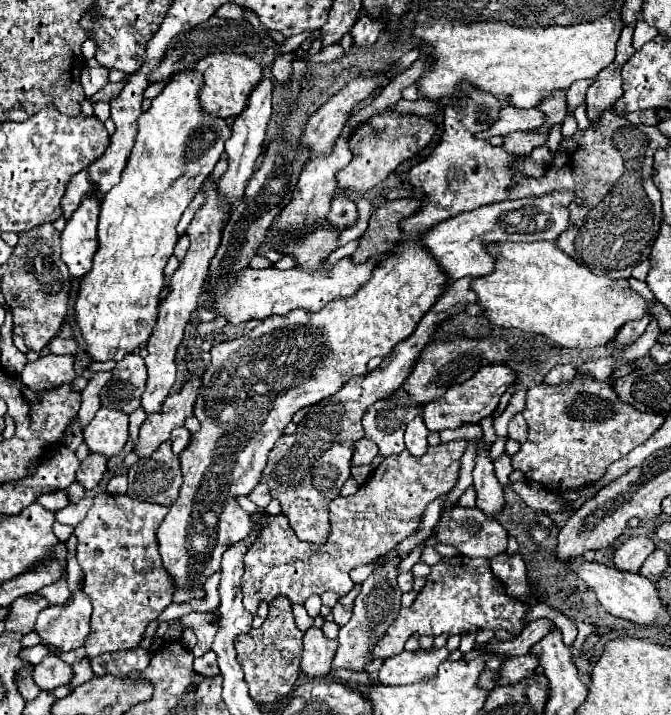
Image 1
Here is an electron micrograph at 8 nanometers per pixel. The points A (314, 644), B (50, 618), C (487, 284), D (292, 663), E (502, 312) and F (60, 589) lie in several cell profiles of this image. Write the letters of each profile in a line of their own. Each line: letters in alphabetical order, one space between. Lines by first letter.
A
B
C E
D
F

